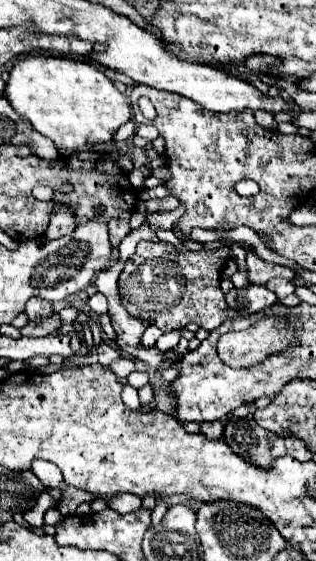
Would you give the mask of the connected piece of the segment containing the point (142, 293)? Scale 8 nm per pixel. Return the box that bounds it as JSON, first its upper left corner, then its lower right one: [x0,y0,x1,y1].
[119,241,237,333]

